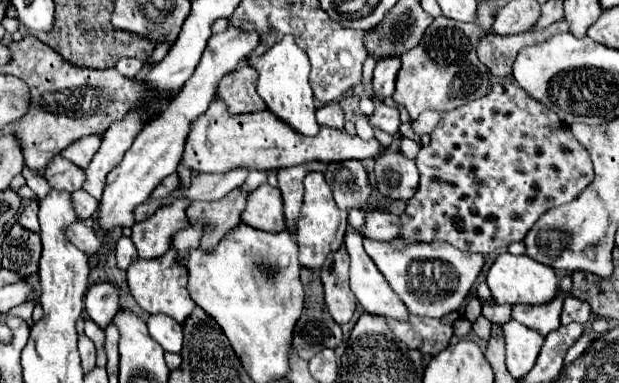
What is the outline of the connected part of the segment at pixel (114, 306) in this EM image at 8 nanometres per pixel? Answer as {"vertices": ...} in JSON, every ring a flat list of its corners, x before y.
{"vertices":[[107,281,91,285,85,295,85,309,87,309,87,315,91,317,91,321,97,323,97,327,105,329,107,323,111,323,111,319,119,311,117,289]]}

